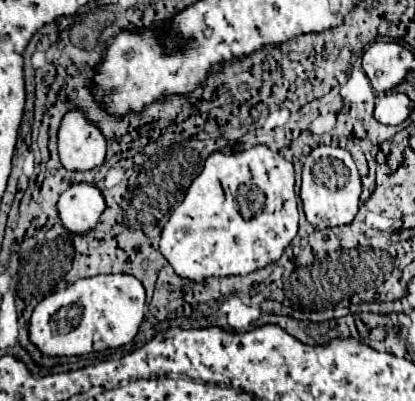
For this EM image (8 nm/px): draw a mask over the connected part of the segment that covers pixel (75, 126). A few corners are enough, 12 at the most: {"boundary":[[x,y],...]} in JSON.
{"boundary":[[68,111],[58,131],[68,171],[100,167],[102,133],[82,111]]}

